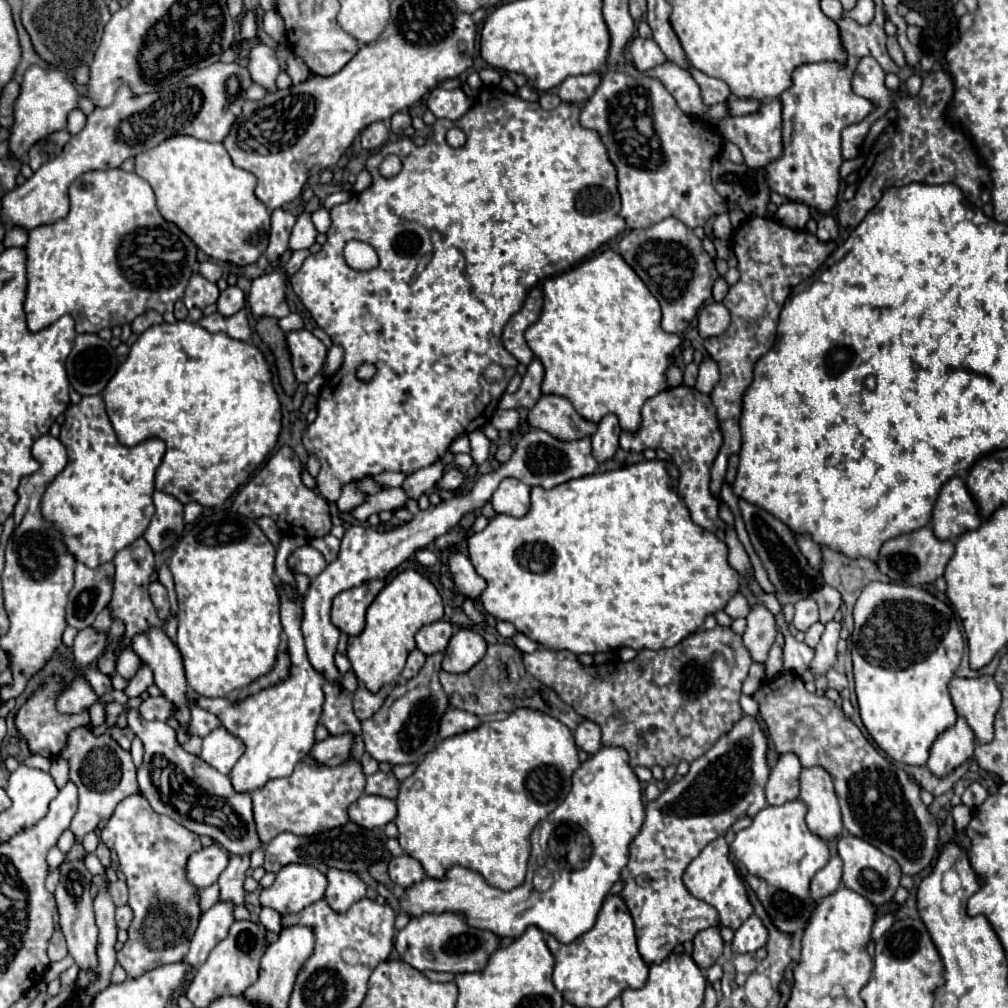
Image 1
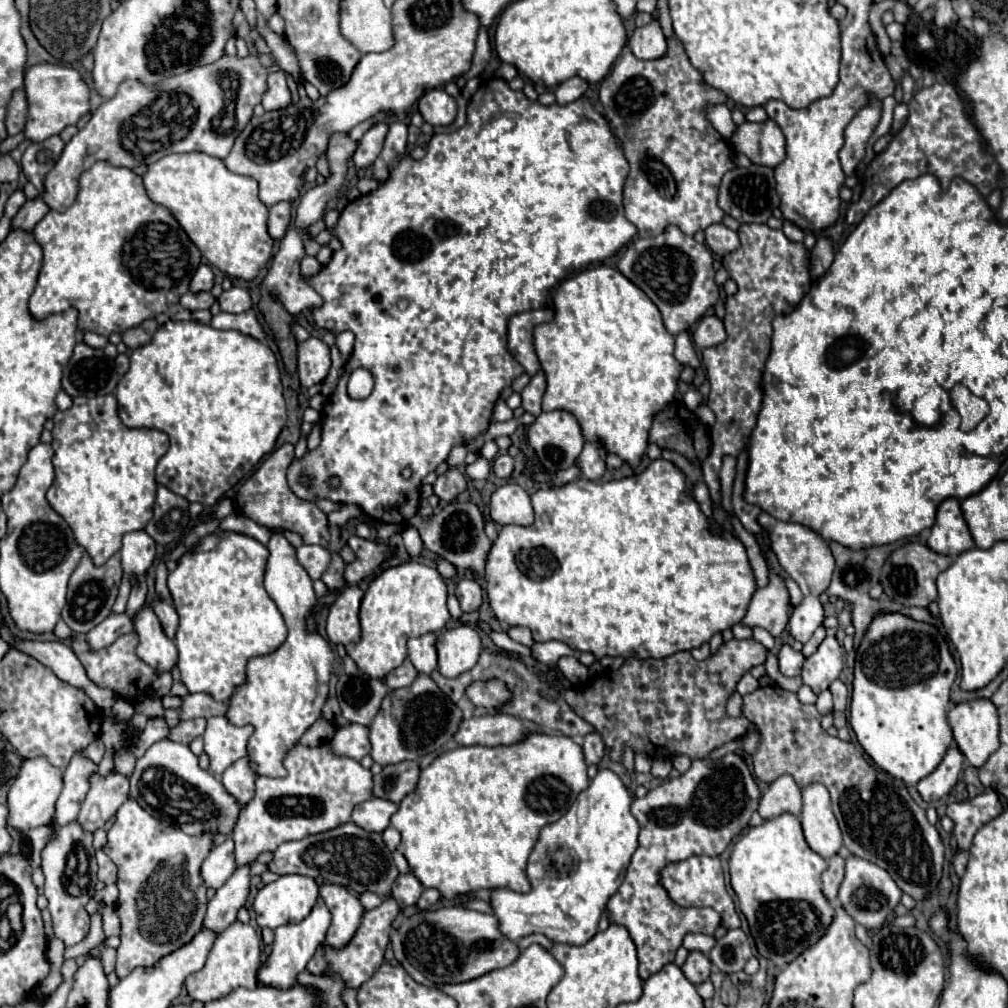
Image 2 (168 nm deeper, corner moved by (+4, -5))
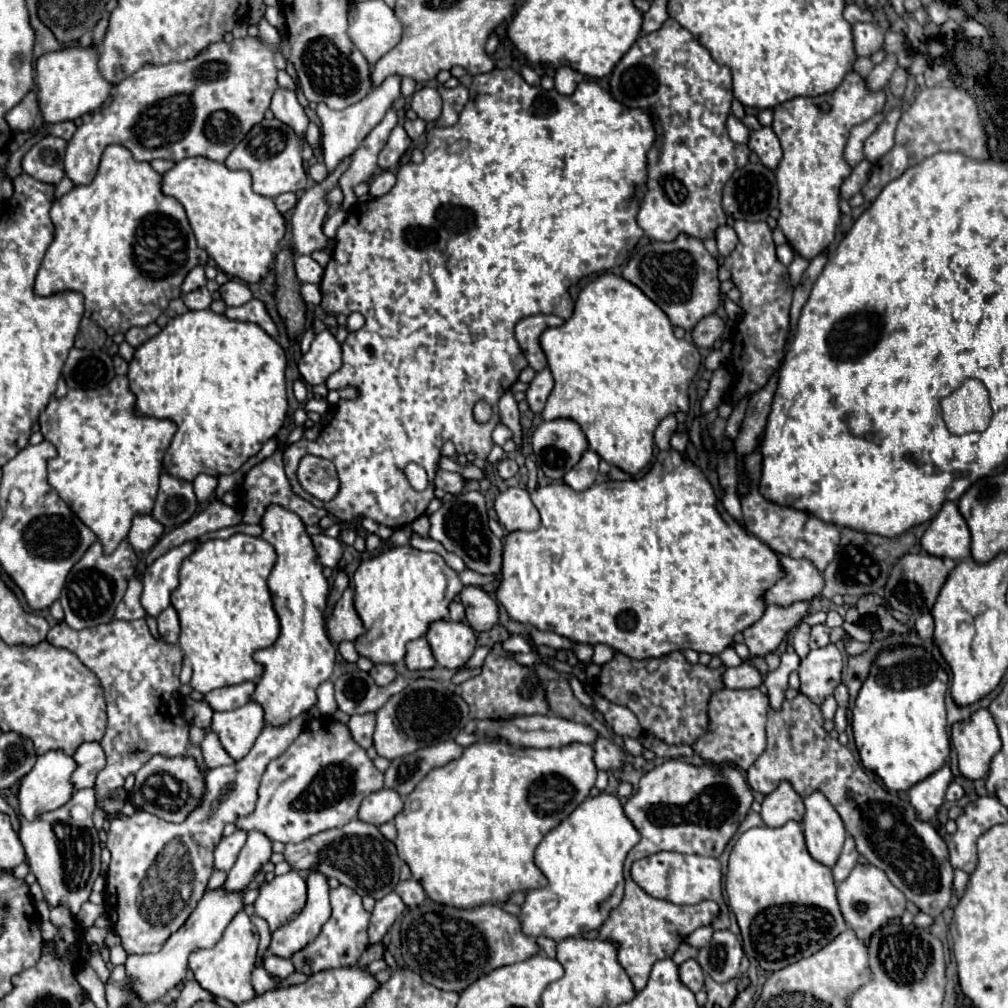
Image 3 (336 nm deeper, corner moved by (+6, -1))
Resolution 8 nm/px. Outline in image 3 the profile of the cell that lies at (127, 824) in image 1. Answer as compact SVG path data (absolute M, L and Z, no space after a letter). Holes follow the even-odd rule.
M301 715L283 727L267 725L243 759L233 765L211 769L205 775L207 793L201 807L183 823L169 823L147 811L111 821L107 831L107 849L111 851L105 889L107 895L111 895L107 913L127 955L157 953L187 921L201 901L213 873L213 849L221 841L223 827L255 809L257 783L261 771L265 771L265 763L281 755L297 739L305 721L307 715Z

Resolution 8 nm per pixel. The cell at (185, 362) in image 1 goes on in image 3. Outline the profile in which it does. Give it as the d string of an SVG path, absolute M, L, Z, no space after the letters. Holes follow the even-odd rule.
M203 309L203 311L187 311L185 315L173 317L169 319L167 327L155 335L153 339L149 339L147 343L143 343L141 347L135 349L133 359L129 361L129 371L127 371L127 379L129 379L129 389L135 395L135 415L143 415L143 417L157 417L157 419L171 419L177 425L177 433L171 441L171 447L165 453L163 459L163 467L165 473L183 479L183 481L193 481L199 473L211 475L211 477L219 477L219 475L229 475L235 473L249 457L257 455L259 449L263 447L265 441L269 441L283 425L285 415L287 415L287 395L285 395L285 353L281 349L281 345L271 339L261 327L257 327L255 323L239 323L239 321L231 321L225 319L225 315L217 315L211 309Z

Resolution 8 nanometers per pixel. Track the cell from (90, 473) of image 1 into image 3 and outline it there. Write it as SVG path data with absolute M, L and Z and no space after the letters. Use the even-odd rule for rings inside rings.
M117 375L113 383L101 389L71 389L63 399L51 399L39 415L43 437L55 445L57 457L49 459L49 485L73 509L73 513L97 535L103 553L109 555L127 537L135 515L149 515L159 489L161 461L175 435L177 425L169 419L133 415L135 397L129 391L127 377Z

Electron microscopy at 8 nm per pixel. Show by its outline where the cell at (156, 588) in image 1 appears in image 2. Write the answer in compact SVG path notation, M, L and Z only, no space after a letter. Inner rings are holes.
M155 601L153 609L155 609L155 613L157 613L159 621L161 621L161 627L163 627L165 635L169 639L175 639L175 631L177 631L177 623L179 623L177 611L169 603L165 603L165 601Z

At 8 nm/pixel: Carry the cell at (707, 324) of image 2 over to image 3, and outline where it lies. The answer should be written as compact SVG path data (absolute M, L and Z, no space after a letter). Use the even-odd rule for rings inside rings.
M711 313L711 315L703 317L695 325L695 329L693 329L693 341L695 341L697 347L711 349L715 345L715 341L721 337L723 329L725 329L725 321L719 315Z

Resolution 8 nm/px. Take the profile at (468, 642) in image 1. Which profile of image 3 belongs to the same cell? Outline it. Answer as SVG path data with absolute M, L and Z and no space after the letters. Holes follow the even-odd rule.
M437 621L425 633L439 667L461 669L475 651L475 631L465 621Z

